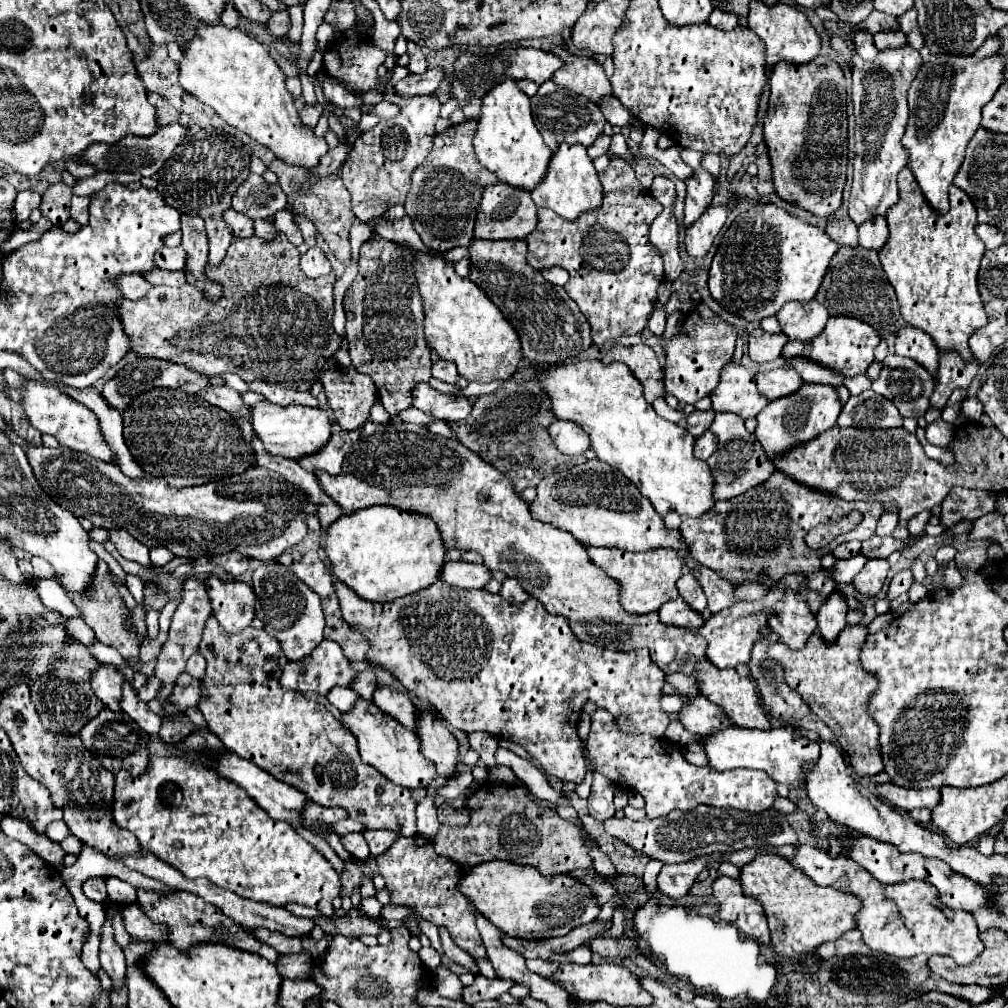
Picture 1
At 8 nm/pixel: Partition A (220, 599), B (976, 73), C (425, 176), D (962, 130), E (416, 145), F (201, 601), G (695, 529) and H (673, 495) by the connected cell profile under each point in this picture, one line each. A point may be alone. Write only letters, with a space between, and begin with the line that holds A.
A
B D
C
E
F
G
H

